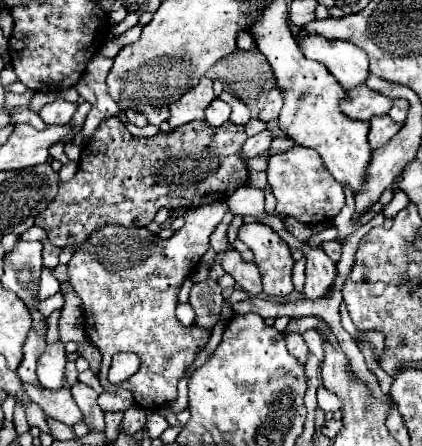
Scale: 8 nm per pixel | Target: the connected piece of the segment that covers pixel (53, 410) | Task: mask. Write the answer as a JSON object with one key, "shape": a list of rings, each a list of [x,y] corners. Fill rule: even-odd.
{"shape":[[[74,361],[66,363],[66,385],[60,389],[60,393],[48,393],[44,387],[36,387],[36,385],[24,385],[28,397],[38,403],[46,415],[66,423],[66,425],[76,425],[76,423],[84,423],[84,415],[78,409],[78,405],[72,399],[71,387],[76,383],[78,371]]]}

